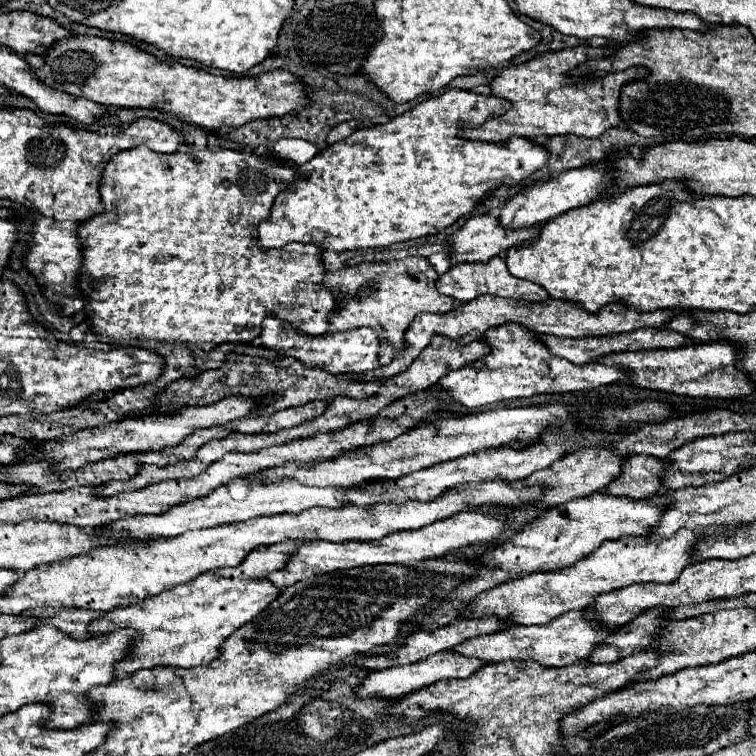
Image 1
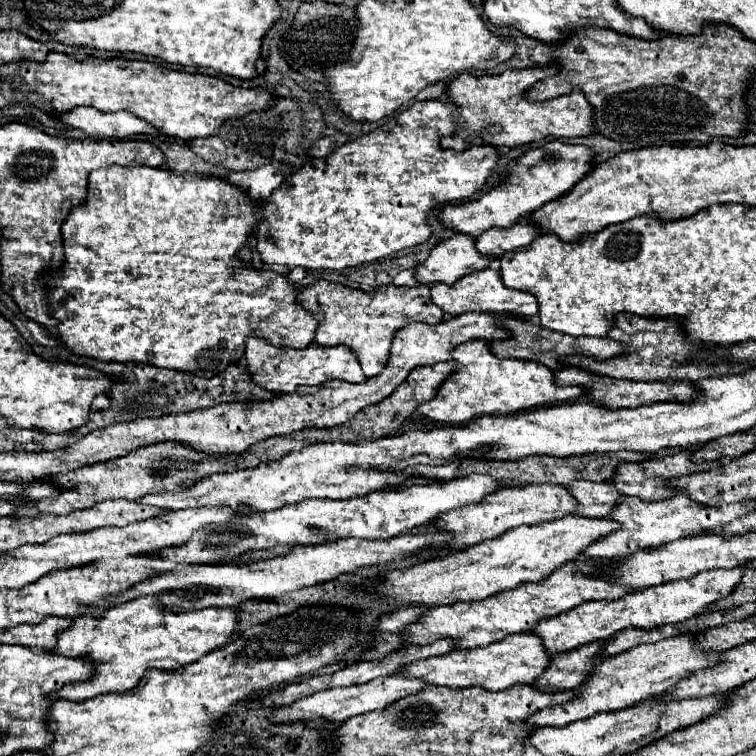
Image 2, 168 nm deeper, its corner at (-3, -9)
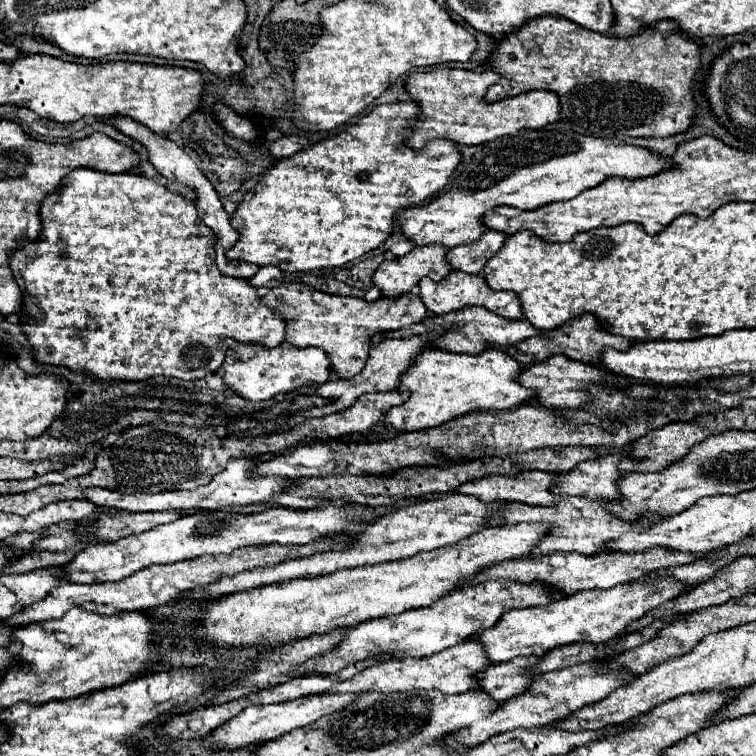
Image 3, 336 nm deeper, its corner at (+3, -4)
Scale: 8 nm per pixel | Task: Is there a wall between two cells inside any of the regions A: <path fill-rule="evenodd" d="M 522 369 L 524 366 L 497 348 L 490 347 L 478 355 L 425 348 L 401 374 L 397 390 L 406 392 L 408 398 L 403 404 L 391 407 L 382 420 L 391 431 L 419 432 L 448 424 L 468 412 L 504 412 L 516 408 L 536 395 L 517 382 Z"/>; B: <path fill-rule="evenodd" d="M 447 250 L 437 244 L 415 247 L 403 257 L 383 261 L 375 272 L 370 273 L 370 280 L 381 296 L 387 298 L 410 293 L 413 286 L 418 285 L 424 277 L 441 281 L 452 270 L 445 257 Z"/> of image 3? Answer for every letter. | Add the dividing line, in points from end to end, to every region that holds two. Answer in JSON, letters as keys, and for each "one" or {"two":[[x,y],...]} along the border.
{"A":"one","B":"one"}

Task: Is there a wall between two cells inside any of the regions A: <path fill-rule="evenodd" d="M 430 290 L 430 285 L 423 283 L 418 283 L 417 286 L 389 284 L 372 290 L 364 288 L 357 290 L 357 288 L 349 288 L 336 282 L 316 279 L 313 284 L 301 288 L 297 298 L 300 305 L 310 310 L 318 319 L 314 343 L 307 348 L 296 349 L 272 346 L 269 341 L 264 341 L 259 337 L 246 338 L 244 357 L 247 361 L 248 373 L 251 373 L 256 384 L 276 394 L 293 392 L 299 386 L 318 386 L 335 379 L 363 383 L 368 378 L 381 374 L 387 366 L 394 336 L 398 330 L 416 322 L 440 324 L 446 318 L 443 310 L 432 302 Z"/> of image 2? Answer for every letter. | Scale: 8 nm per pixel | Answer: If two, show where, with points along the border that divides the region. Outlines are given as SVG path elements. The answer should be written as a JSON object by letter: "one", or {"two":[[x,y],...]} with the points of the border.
{"A":{"two":[[314,343],[323,346],[347,345],[354,352],[367,378]]}}

